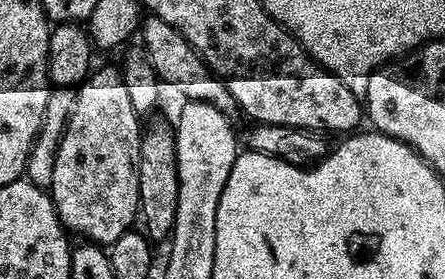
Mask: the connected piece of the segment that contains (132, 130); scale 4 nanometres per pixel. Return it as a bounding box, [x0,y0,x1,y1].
[49,67,141,246]

